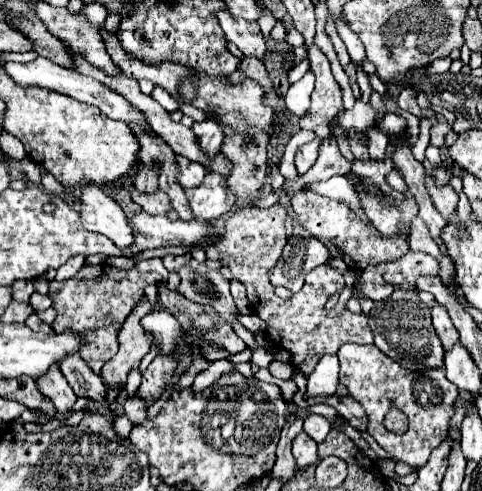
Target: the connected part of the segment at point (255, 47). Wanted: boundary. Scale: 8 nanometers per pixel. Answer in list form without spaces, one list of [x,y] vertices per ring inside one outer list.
[[[220,12],[218,20],[226,34],[226,40],[236,44],[244,56],[254,56],[258,60],[266,58],[266,42],[258,22],[234,18],[230,12]]]

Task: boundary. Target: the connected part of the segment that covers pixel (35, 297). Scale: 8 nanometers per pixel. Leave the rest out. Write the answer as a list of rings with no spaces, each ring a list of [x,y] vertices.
[[[34,292],[34,294],[32,294],[32,298],[30,298],[30,306],[32,306],[36,312],[40,312],[40,310],[50,308],[50,306],[52,306],[52,300],[50,300],[48,296],[44,296],[44,294]]]

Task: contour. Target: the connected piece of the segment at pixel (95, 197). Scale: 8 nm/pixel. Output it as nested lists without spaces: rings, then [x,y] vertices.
[[[84,186],[80,218],[86,230],[108,236],[120,250],[134,246],[134,232],[124,210],[100,186]]]

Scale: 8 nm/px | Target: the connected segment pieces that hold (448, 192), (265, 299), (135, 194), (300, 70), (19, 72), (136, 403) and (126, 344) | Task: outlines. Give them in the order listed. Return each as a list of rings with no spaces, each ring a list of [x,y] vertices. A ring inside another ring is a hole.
[[[430,176],[426,178],[428,182],[428,190],[430,190],[430,198],[436,206],[436,210],[448,218],[452,214],[452,210],[456,210],[456,202],[458,202],[458,194],[452,190],[452,186],[444,186],[444,188],[438,188],[434,186],[434,182],[430,180]]]
[[[274,204],[272,208],[244,206],[236,210],[226,218],[224,232],[206,248],[206,258],[220,260],[222,264],[226,264],[226,268],[232,270],[232,276],[246,286],[254,312],[268,324],[266,336],[272,346],[290,350],[292,366],[302,370],[304,374],[310,374],[324,354],[338,352],[340,342],[370,344],[374,342],[374,334],[368,326],[366,314],[352,314],[346,310],[330,318],[324,305],[333,293],[342,291],[345,284],[343,275],[330,264],[322,264],[310,271],[302,290],[296,292],[290,300],[282,300],[274,294],[268,271],[276,265],[287,242],[284,226],[286,217],[287,210],[280,204]]]
[[[128,176],[122,178],[122,184],[124,184],[126,190],[132,194],[132,200],[144,208],[144,212],[148,212],[148,214],[152,214],[152,216],[158,216],[158,214],[160,214],[160,216],[166,216],[166,214],[172,210],[172,204],[170,204],[170,198],[168,198],[166,192],[158,190],[156,194],[142,194],[142,192],[138,192],[138,190],[130,184]]]
[[[306,58],[306,60],[302,60],[300,64],[296,64],[292,70],[290,70],[290,74],[288,74],[288,80],[290,80],[290,84],[294,84],[294,82],[298,82],[304,74],[306,74],[306,70],[310,68],[310,60]]]
[[[36,58],[34,62],[28,62],[28,64],[6,62],[4,68],[6,68],[8,76],[10,76],[18,86],[38,86],[38,88],[50,88],[50,90],[56,90],[56,92],[64,92],[64,94],[68,94],[68,96],[74,96],[74,98],[80,100],[80,102],[98,106],[100,112],[102,112],[106,118],[110,118],[110,120],[122,120],[122,122],[128,122],[128,124],[138,124],[142,130],[150,132],[152,136],[158,136],[158,134],[152,132],[152,128],[148,126],[148,120],[144,118],[144,112],[140,112],[138,108],[134,108],[132,104],[128,104],[122,94],[116,94],[114,90],[106,88],[104,84],[100,84],[98,80],[94,80],[94,78],[90,78],[90,76],[82,76],[82,74],[76,74],[74,70],[60,68],[58,64],[54,64],[54,62],[50,62],[50,60],[44,60],[44,58]]]
[[[137,396],[127,399],[124,404],[124,410],[134,425],[140,424],[146,419],[147,408]]]
[[[148,300],[140,302],[140,306],[136,306],[136,310],[132,310],[132,314],[128,316],[128,322],[124,322],[122,330],[120,330],[120,350],[118,354],[108,360],[100,372],[102,382],[106,384],[108,390],[112,388],[124,388],[128,374],[138,368],[140,360],[150,352],[150,344],[152,338],[148,338],[140,326],[140,318],[148,312],[152,312],[154,308],[150,306]]]

